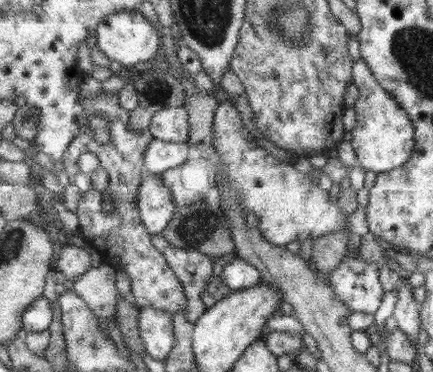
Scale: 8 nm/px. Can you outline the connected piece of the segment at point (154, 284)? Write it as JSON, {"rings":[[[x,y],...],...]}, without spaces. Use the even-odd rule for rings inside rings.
{"rings":[[[119,93],[95,94],[83,99],[83,107],[88,116],[107,116],[111,122],[111,140],[101,144],[94,139],[91,126],[83,125],[79,135],[75,137],[67,156],[63,158],[69,181],[78,187],[80,200],[75,213],[80,221],[80,229],[84,236],[82,243],[89,247],[100,262],[114,266],[119,271],[125,271],[132,280],[132,301],[139,307],[155,307],[159,310],[175,315],[188,306],[188,298],[184,291],[184,284],[177,278],[175,271],[168,263],[166,256],[155,248],[153,236],[147,231],[139,207],[138,190],[145,174],[145,152],[149,144],[155,139],[151,131],[137,132],[131,130],[131,116],[123,108],[119,100]],[[86,152],[94,153],[100,161],[99,167],[109,174],[109,185],[102,192],[93,188],[93,182],[88,173],[79,170],[79,156]],[[112,198],[116,205],[112,213],[103,212],[103,203]]]}

